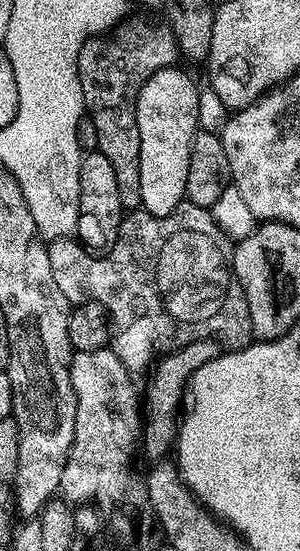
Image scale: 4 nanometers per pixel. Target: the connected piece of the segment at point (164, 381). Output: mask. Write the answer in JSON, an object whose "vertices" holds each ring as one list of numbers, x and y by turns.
{"vertices":[[217,338,197,340,185,344,183,348,175,348,174,351,165,353,153,365,149,373,150,381,146,384,146,392,144,388,144,399,140,404,140,415,144,421,144,448,146,444,150,452,166,452,169,448,171,451,176,425,180,420,182,397,186,395,186,385,189,384,192,374,196,374,196,370,204,366,204,362,212,362,212,358,222,355,223,351,224,345]]}

